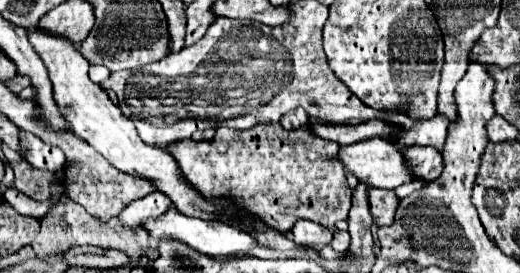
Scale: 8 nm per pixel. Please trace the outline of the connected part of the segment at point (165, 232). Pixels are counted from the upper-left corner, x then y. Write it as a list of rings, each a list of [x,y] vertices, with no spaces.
[[[171,208],[167,214],[159,216],[157,220],[147,220],[145,228],[155,238],[175,238],[209,256],[231,256],[239,252],[251,252],[253,248],[257,248],[257,240],[249,232],[237,230],[235,226],[227,226],[223,222],[211,222],[211,220],[203,222],[201,218],[189,218],[181,214],[177,208]]]

